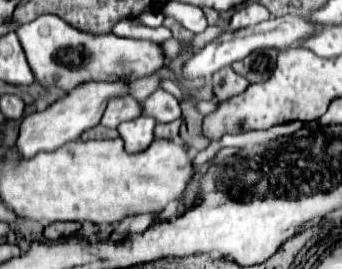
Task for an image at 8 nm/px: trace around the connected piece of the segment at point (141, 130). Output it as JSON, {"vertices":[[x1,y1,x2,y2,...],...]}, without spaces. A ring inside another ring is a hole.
{"vertices":[[141,114,135,120,123,122,119,126,119,134,125,140,125,150,135,154,139,150,147,150,147,146,153,142,153,128,155,128,157,120,151,116]]}

